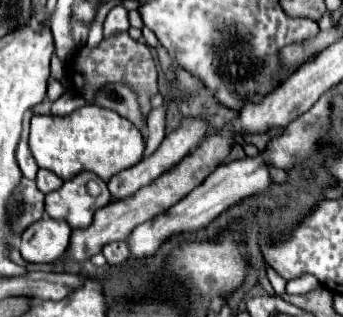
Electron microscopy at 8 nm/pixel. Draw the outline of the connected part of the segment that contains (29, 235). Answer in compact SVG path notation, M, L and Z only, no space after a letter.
M44 216L24 230L20 254L26 262L34 264L56 262L66 252L70 234L72 228L66 224L66 220Z

